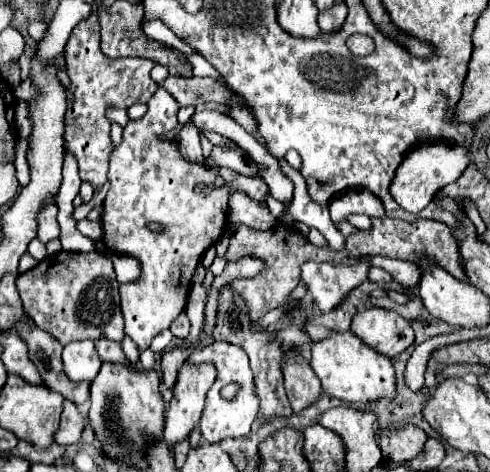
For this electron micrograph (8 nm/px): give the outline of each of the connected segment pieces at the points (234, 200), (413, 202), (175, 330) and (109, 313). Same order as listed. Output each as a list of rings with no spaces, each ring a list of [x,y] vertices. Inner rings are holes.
[[[236,192],[230,198],[228,220],[234,228],[238,228],[238,224],[248,224],[248,228],[256,228],[256,230],[272,228],[276,224],[276,218],[268,212],[268,208],[260,206],[258,202],[250,200],[246,194],[240,192]]]
[[[446,142],[418,144],[404,156],[402,164],[396,170],[396,176],[390,186],[392,197],[404,210],[413,214],[420,213],[428,206],[428,202],[434,198],[438,190],[452,184],[464,172],[464,168],[470,164],[470,158],[466,154],[468,152],[462,146],[454,146]]]
[[[182,312],[170,326],[170,332],[176,336],[176,338],[188,338],[188,332],[190,332],[190,320],[188,316]]]
[[[58,252],[44,258],[36,268],[20,274],[16,286],[28,316],[40,330],[52,334],[60,344],[74,340],[124,340],[124,318],[120,310],[118,282],[112,260],[98,252]]]

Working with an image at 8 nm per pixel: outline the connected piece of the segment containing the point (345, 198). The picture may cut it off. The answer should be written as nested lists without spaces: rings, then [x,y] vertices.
[[[366,190],[360,192],[346,192],[336,196],[329,204],[330,216],[334,222],[348,222],[352,214],[366,214],[370,218],[382,218],[384,206],[382,202],[368,194]]]

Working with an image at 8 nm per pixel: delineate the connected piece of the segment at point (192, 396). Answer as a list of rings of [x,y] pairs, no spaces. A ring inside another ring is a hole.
[[[185,362],[179,370],[177,382],[173,388],[172,400],[166,410],[166,428],[164,428],[164,442],[168,448],[182,444],[188,440],[190,432],[200,424],[200,416],[206,402],[206,394],[210,390],[217,376],[216,369],[210,364],[193,365]]]

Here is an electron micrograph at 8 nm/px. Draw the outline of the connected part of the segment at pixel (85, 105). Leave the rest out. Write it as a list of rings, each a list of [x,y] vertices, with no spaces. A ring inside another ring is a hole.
[[[92,4],[92,16],[74,26],[74,30],[70,34],[70,40],[66,44],[66,50],[64,50],[66,70],[68,70],[68,76],[70,76],[68,90],[72,94],[72,98],[68,98],[68,110],[66,110],[66,116],[64,116],[64,124],[66,124],[64,150],[66,150],[66,154],[76,158],[80,178],[84,182],[90,182],[94,186],[94,192],[98,192],[108,180],[106,172],[108,172],[108,156],[112,152],[112,142],[110,142],[110,120],[106,118],[106,110],[110,106],[130,108],[136,102],[146,102],[158,88],[158,84],[150,78],[150,70],[156,66],[156,62],[144,60],[144,58],[112,60],[112,58],[102,54],[102,50],[100,50],[100,26],[98,26],[98,18],[96,18],[96,8],[98,8],[98,4]]]

